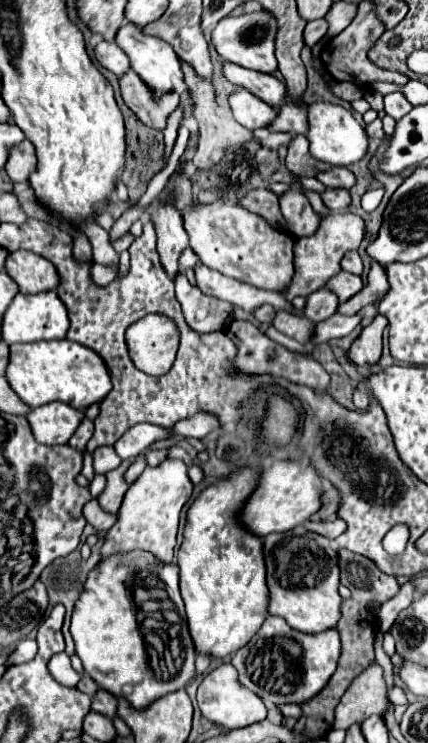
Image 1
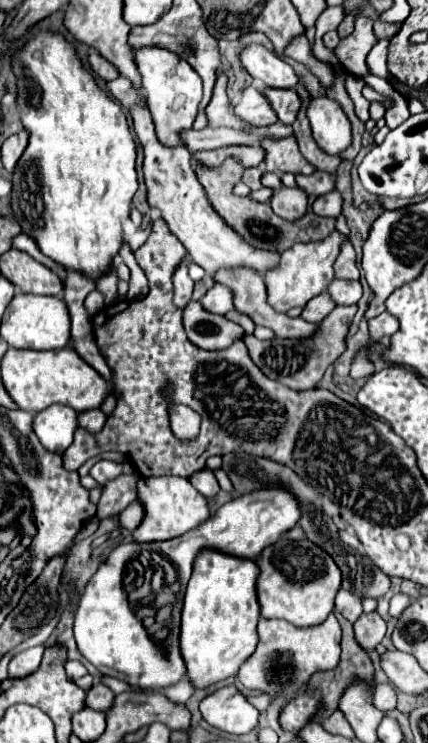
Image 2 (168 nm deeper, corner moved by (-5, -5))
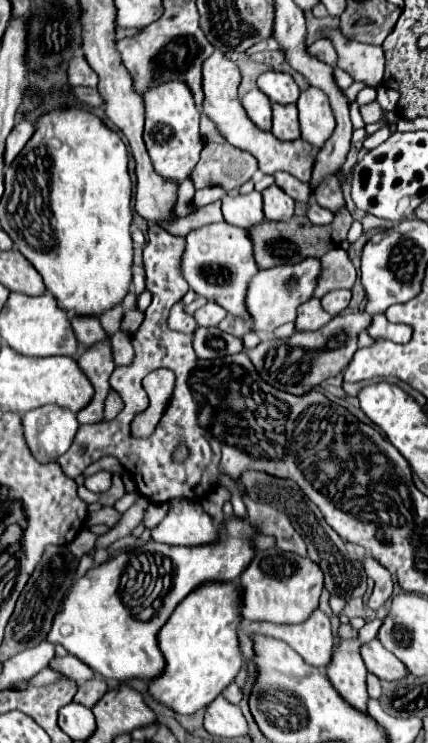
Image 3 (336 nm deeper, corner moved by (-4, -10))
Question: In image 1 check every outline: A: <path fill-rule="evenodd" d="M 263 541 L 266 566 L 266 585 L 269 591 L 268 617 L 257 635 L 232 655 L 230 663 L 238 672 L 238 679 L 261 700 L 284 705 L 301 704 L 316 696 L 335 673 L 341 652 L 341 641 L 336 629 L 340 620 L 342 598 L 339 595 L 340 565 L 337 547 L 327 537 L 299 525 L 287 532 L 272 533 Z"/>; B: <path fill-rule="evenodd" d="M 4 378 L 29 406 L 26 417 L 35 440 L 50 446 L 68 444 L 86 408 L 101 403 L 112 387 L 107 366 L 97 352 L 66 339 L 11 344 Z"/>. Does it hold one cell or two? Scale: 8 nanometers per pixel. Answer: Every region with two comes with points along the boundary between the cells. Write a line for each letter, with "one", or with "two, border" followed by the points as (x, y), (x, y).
A: two, border (270, 615), (279, 615), (291, 627), (309, 633), (316, 633), (328, 627), (335, 628)
B: two, border (30, 409), (34, 405), (37, 406), (57, 400), (68, 403), (83, 411)

